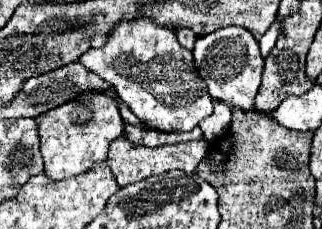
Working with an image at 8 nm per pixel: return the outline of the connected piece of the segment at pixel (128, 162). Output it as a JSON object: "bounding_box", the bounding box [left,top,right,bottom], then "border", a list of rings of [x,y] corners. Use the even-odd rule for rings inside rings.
{"bounding_box":[106,134,208,186],"border":[[[122,134],[120,138],[112,140],[110,150],[108,150],[108,158],[106,164],[110,166],[118,186],[128,186],[132,182],[140,182],[148,176],[154,174],[164,174],[170,170],[182,170],[182,172],[194,172],[196,166],[200,164],[200,160],[204,158],[208,148],[208,142],[204,138],[200,140],[190,140],[190,142],[182,142],[176,146],[160,146],[160,148],[146,148],[146,146],[134,146],[130,140],[126,140],[126,136]]]}

